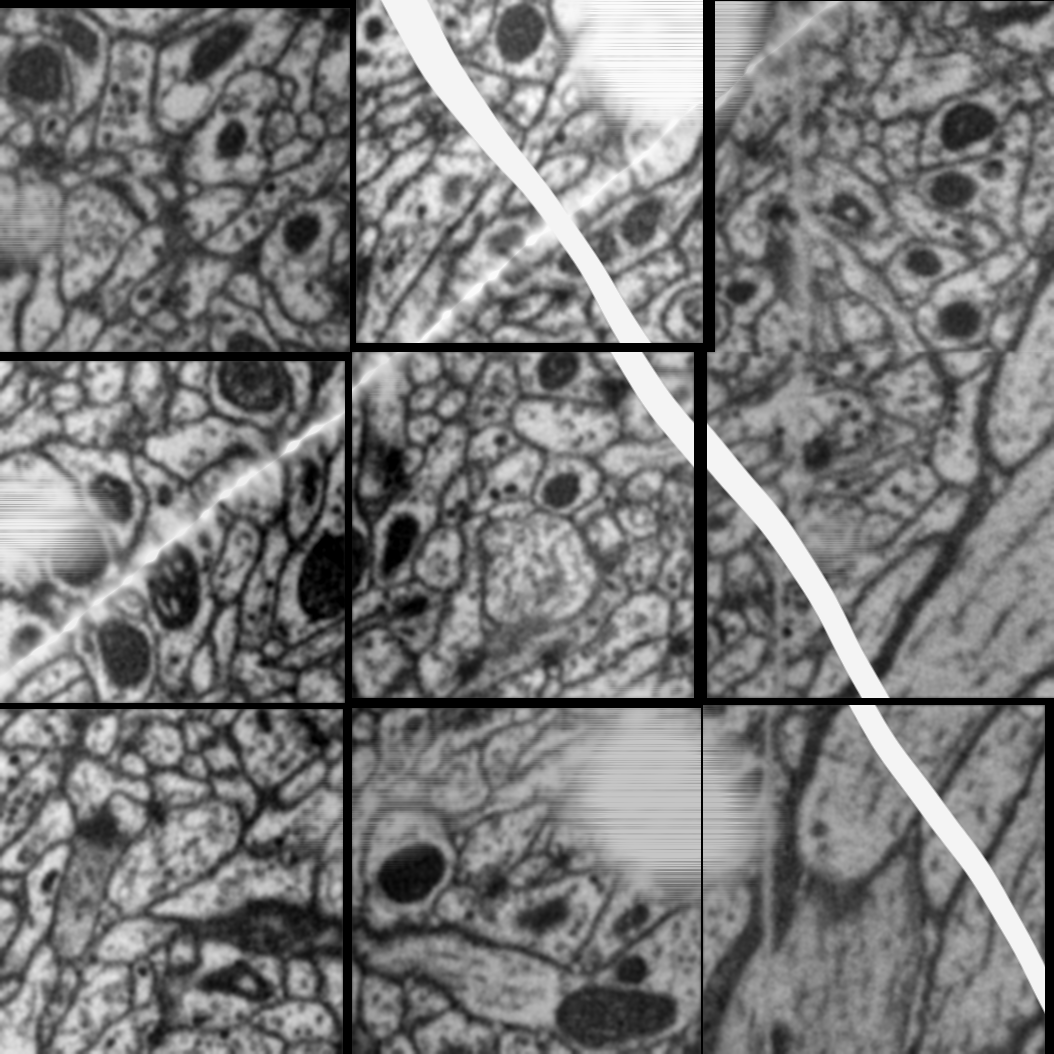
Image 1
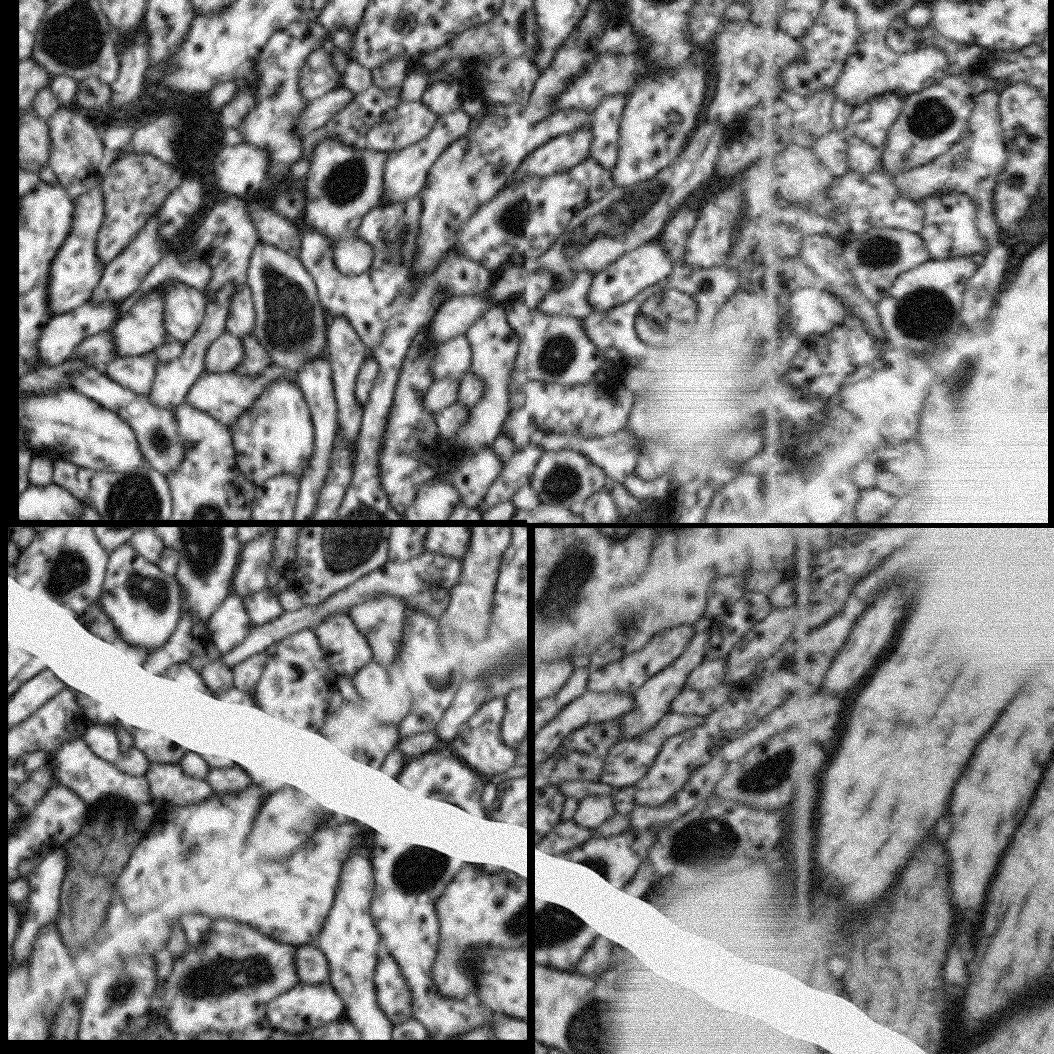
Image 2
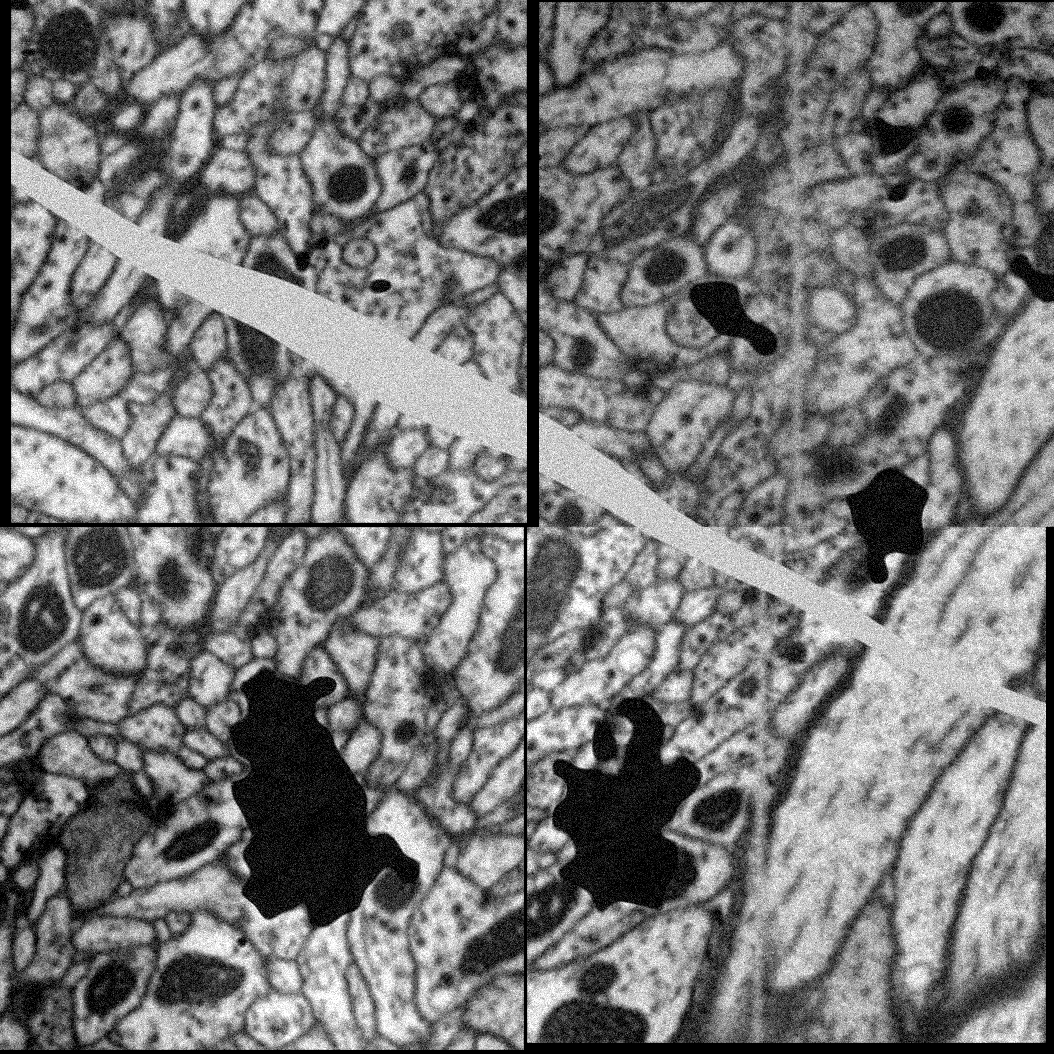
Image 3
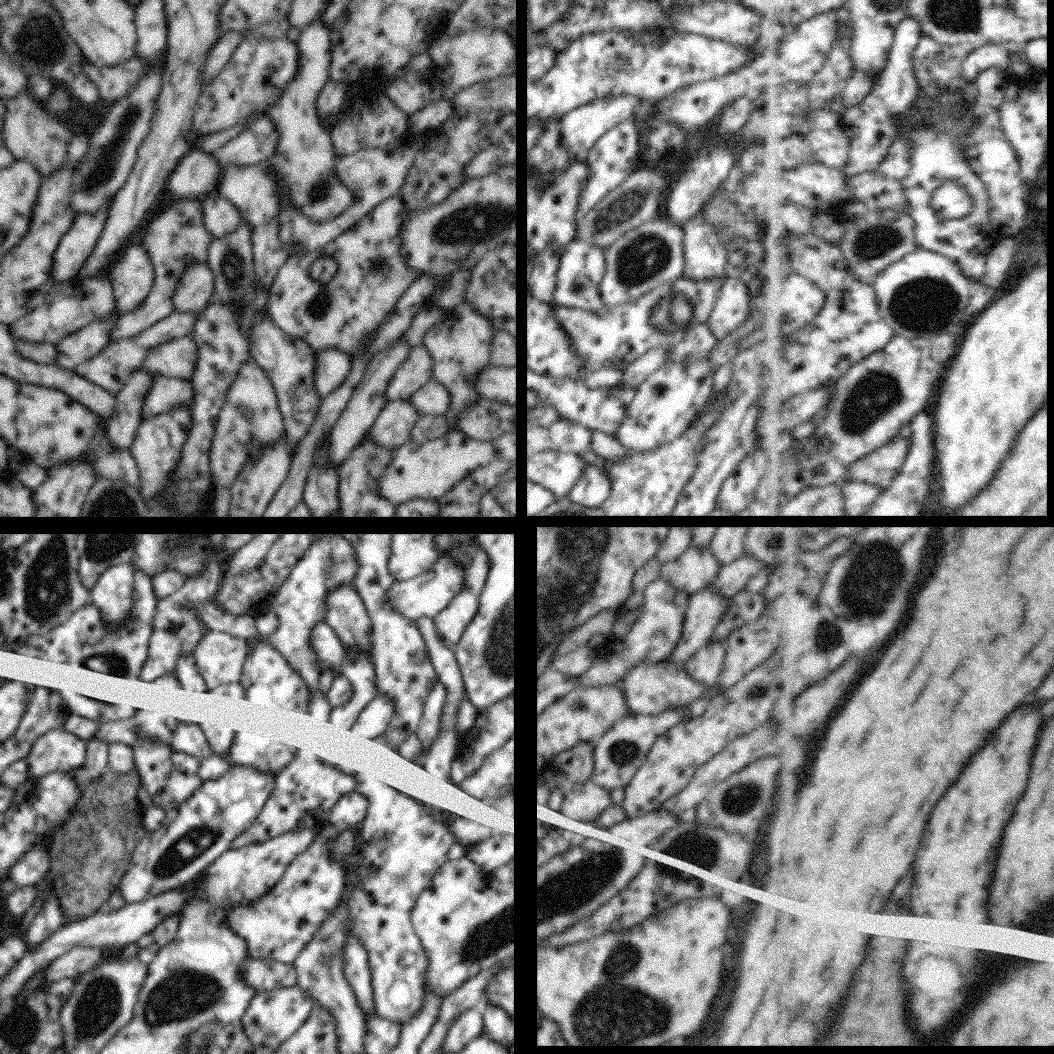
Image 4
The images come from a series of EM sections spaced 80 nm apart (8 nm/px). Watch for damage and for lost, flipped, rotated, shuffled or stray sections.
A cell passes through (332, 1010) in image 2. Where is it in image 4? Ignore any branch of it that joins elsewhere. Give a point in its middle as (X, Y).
(273, 1017)

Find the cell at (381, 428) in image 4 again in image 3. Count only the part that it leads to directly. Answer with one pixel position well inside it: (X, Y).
(408, 445)

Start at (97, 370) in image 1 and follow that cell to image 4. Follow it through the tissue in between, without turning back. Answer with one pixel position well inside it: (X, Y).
(87, 344)

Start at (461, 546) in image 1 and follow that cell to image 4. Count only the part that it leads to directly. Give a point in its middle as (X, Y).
(414, 552)

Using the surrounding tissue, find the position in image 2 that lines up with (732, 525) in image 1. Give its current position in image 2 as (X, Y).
(726, 514)

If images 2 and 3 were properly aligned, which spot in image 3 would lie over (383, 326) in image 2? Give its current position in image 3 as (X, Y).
(389, 316)

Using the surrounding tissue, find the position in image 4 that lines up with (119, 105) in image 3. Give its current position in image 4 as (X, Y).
(94, 104)

